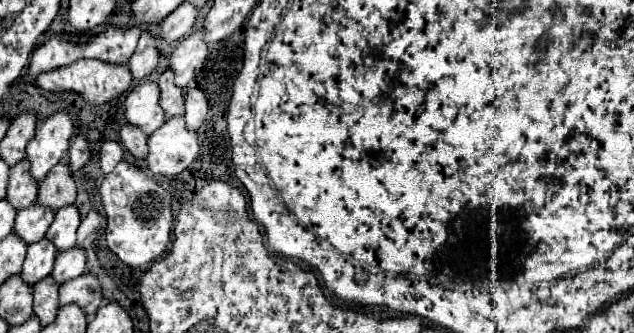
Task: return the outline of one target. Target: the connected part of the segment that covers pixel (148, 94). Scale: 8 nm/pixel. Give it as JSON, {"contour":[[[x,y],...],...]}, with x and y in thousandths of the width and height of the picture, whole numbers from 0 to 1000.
{"contour":[[[221,246],[199,288],[199,360],[240,402],[262,366],[259,330],[252,330],[252,264],[246,246]]]}

